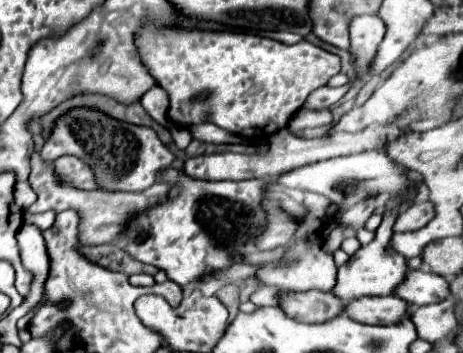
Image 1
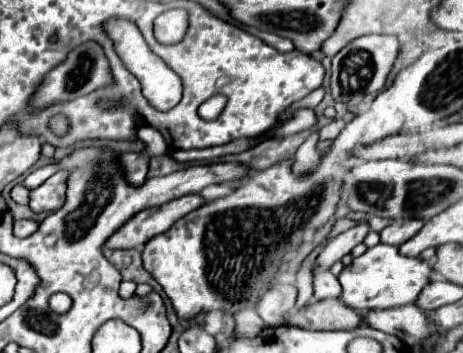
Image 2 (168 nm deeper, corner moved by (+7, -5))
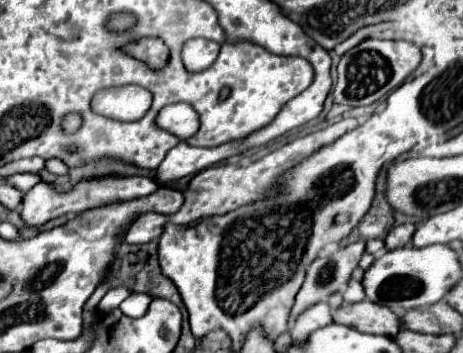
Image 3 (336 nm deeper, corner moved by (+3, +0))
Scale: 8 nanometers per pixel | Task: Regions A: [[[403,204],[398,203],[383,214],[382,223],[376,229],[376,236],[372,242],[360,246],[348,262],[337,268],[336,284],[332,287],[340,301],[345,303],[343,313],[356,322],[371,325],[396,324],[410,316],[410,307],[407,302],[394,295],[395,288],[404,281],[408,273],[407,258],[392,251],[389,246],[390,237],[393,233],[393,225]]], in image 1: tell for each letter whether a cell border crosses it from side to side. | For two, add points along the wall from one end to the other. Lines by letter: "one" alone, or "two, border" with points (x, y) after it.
A: two, border (393, 294), (361, 296), (345, 303)

